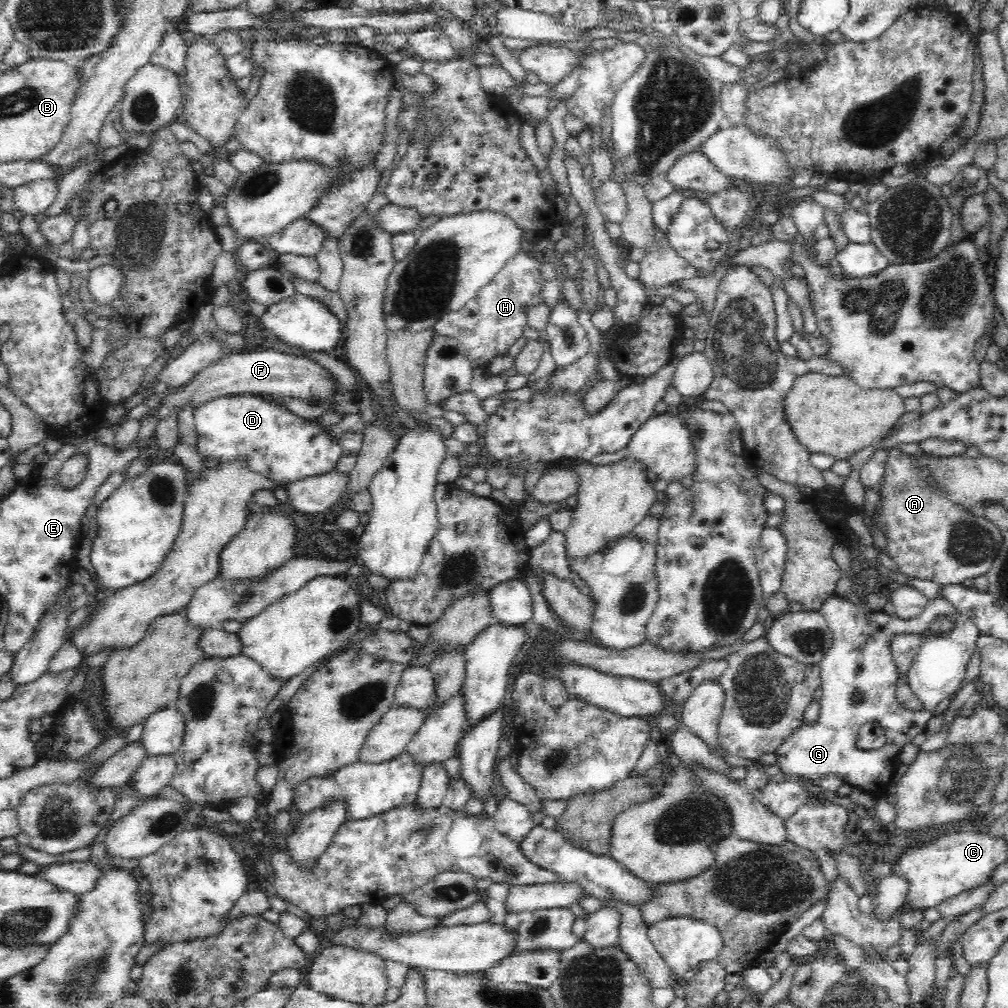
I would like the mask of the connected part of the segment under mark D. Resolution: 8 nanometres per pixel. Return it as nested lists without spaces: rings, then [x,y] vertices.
[[[227,394],[204,402],[202,406],[195,408],[194,419],[197,434],[195,445],[203,458],[227,461],[234,457],[246,457],[254,471],[279,485],[288,485],[310,476],[326,474],[336,468],[338,460],[343,456],[342,447],[338,439],[331,435],[329,428],[322,428],[316,419],[303,419],[285,407],[254,394]]]

